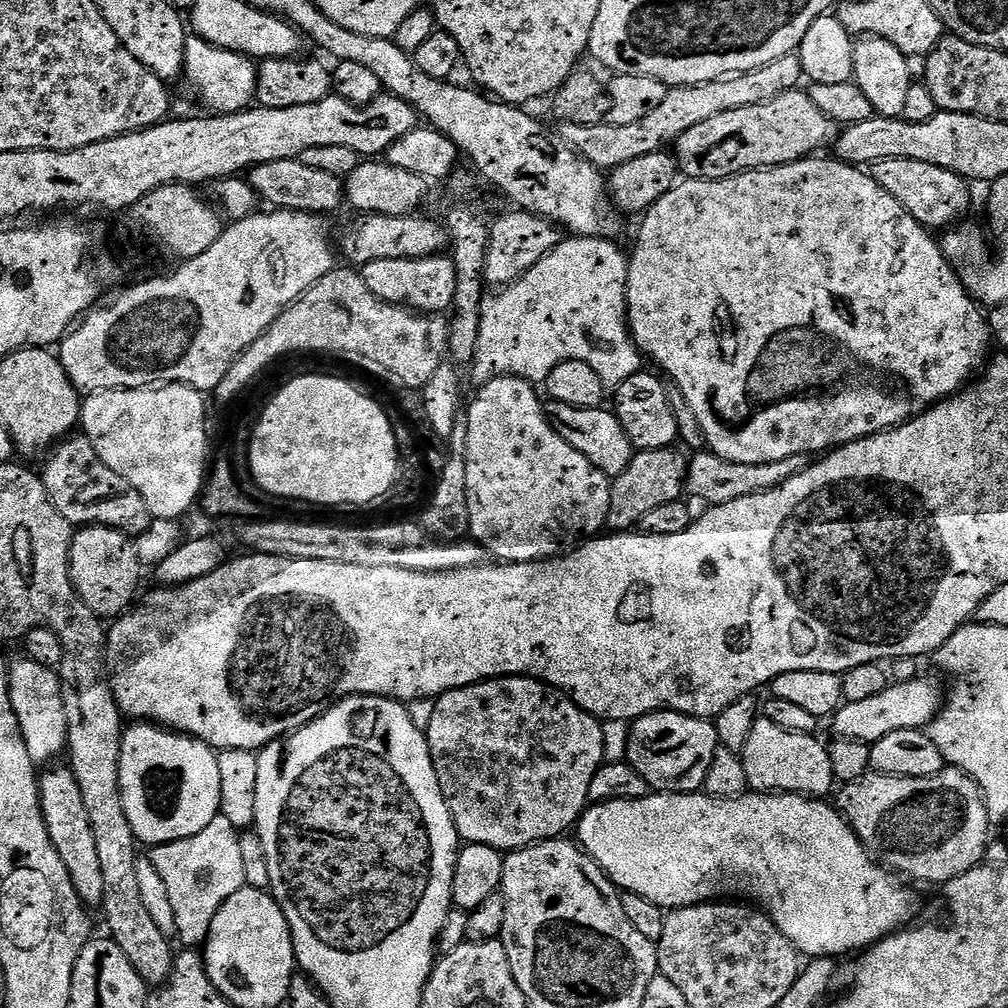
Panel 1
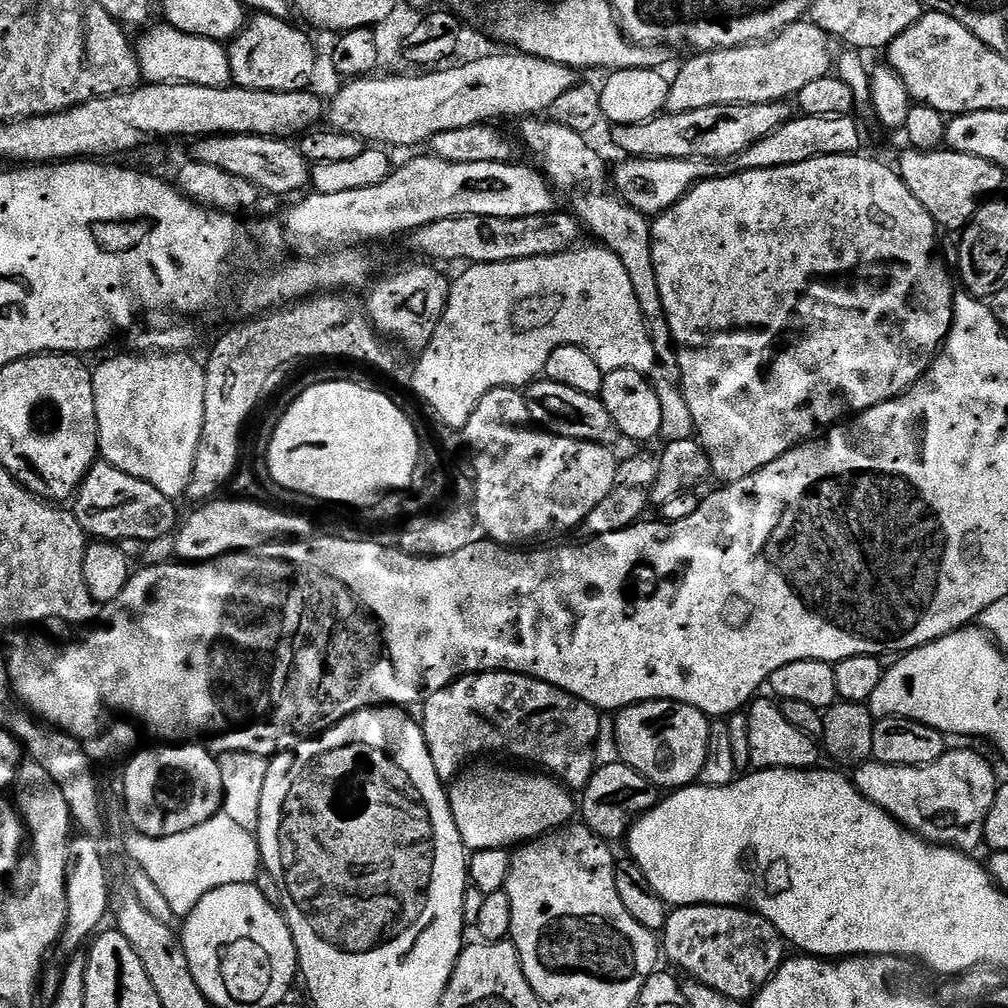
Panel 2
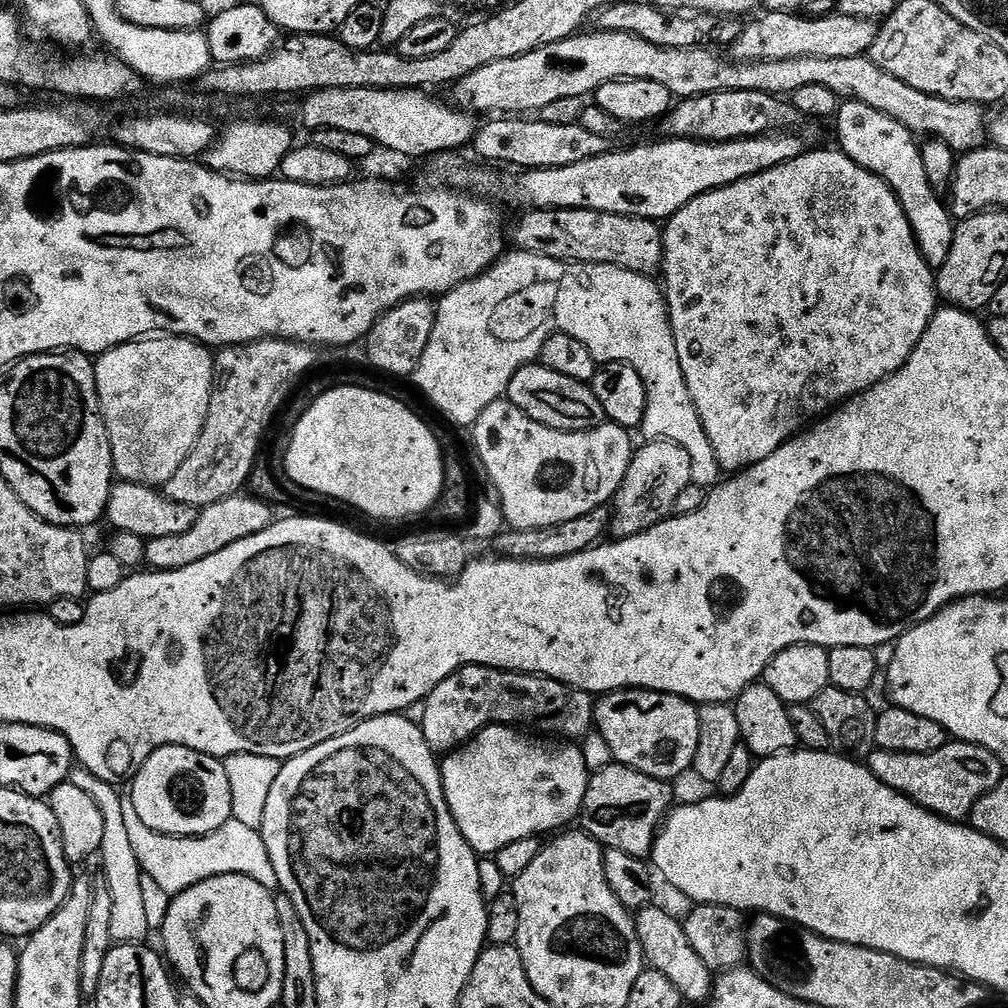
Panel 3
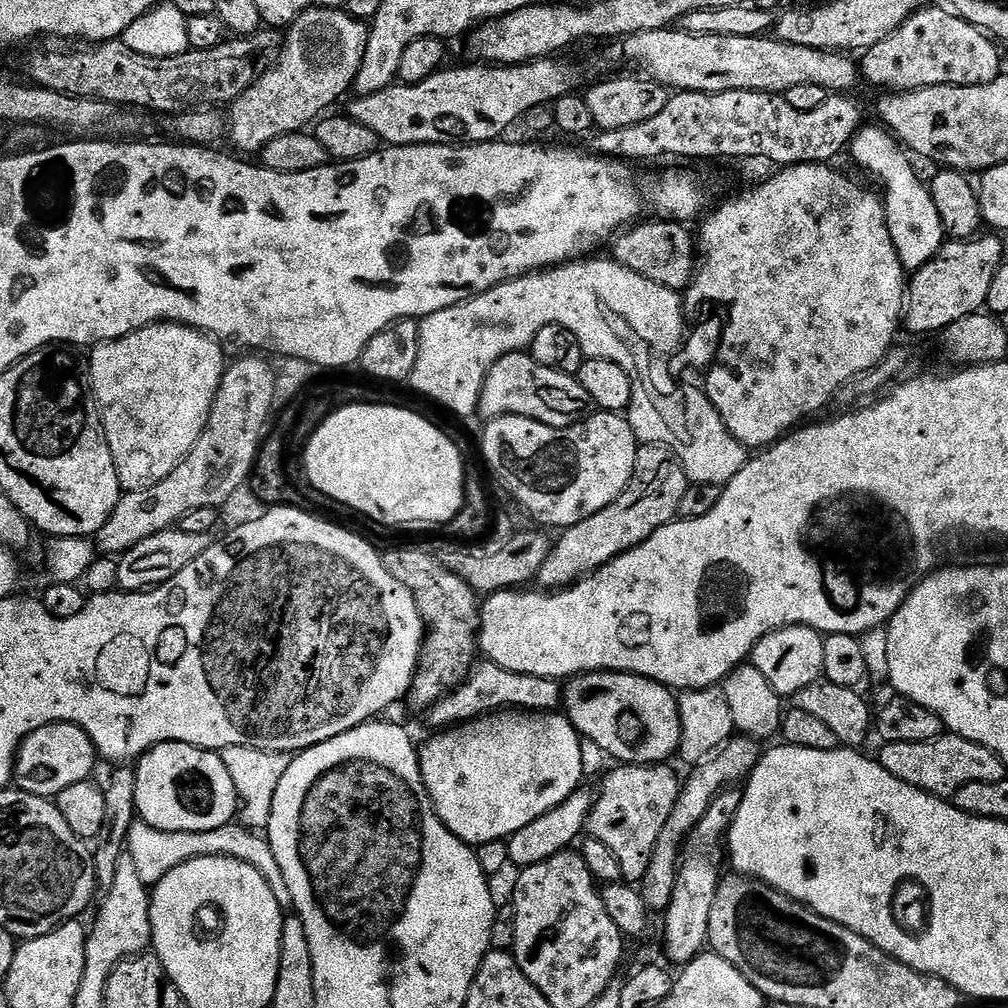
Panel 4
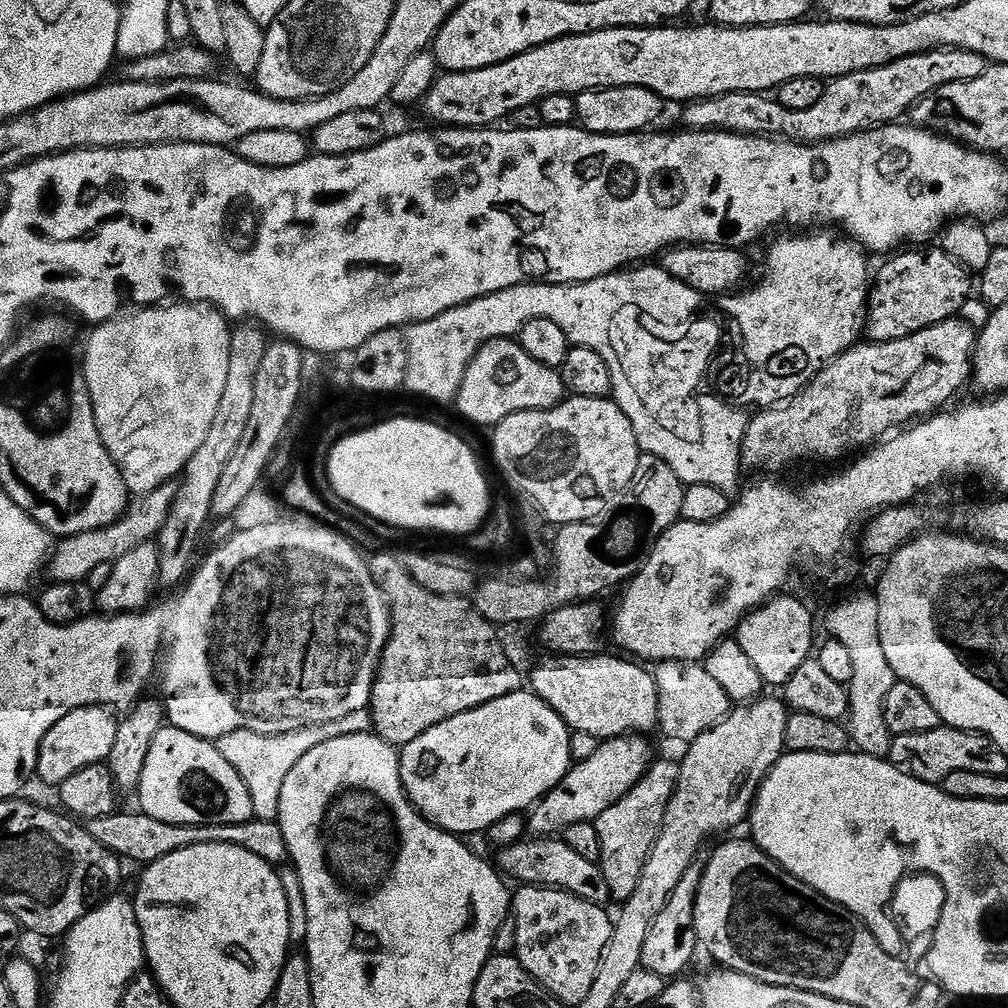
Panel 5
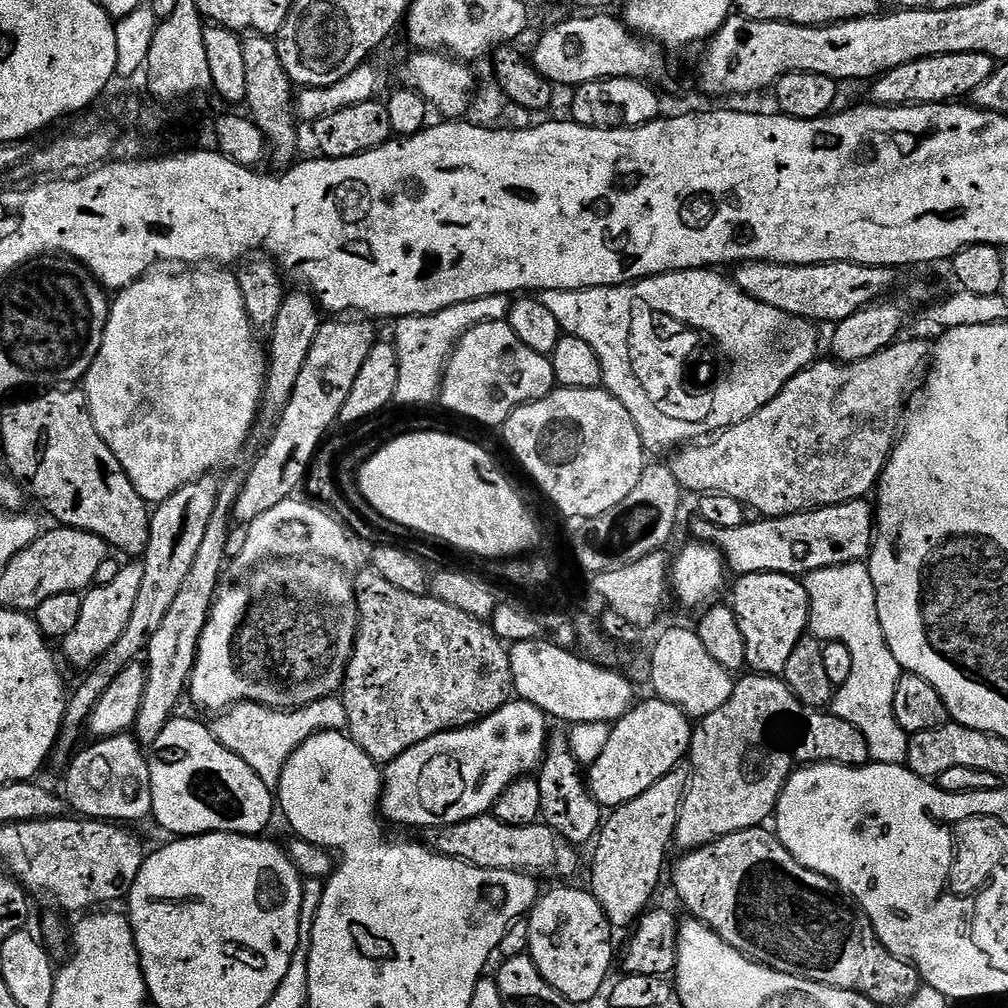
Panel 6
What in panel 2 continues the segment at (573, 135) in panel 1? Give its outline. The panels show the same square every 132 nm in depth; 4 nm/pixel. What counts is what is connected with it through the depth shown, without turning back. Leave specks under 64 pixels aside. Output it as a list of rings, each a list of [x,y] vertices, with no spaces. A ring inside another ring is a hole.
[[[811,22],[791,24],[770,40],[759,44],[743,44],[738,48],[715,48],[712,52],[689,55],[689,60],[671,77],[668,85],[667,111],[686,114],[690,110],[706,110],[706,106],[723,104],[778,104],[791,101],[809,82],[829,75],[834,60],[828,57],[830,37]]]

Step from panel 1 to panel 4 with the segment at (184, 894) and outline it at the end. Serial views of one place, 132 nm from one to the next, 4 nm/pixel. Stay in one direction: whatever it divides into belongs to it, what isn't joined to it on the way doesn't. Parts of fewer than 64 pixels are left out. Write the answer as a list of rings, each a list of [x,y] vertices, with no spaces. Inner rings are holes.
[[[137,818],[128,831],[126,854],[138,869],[138,878],[142,878],[142,882],[149,886],[155,886],[166,873],[174,870],[174,866],[182,866],[182,862],[190,862],[203,856],[229,856],[254,866],[254,870],[258,870],[258,874],[266,878],[270,890],[274,890],[274,898],[278,898],[281,909],[292,908],[290,886],[286,886],[286,878],[282,875],[282,869],[278,867],[278,858],[274,858],[274,850],[263,835],[257,834],[251,828],[245,828],[239,822],[218,826],[218,830],[205,832],[163,832],[151,828]]]

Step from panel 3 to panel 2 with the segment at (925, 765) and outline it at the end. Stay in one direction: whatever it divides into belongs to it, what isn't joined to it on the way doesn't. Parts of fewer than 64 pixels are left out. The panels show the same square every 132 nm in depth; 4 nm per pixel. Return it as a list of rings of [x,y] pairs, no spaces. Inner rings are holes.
[[[956,748],[953,752],[952,749],[945,750],[938,762],[930,762],[926,766],[890,766],[870,759],[855,769],[850,779],[867,800],[886,810],[900,825],[930,844],[957,848],[959,852],[969,854],[975,853],[975,848],[984,844],[984,827],[990,806],[994,806],[998,779],[991,762],[968,748]]]

